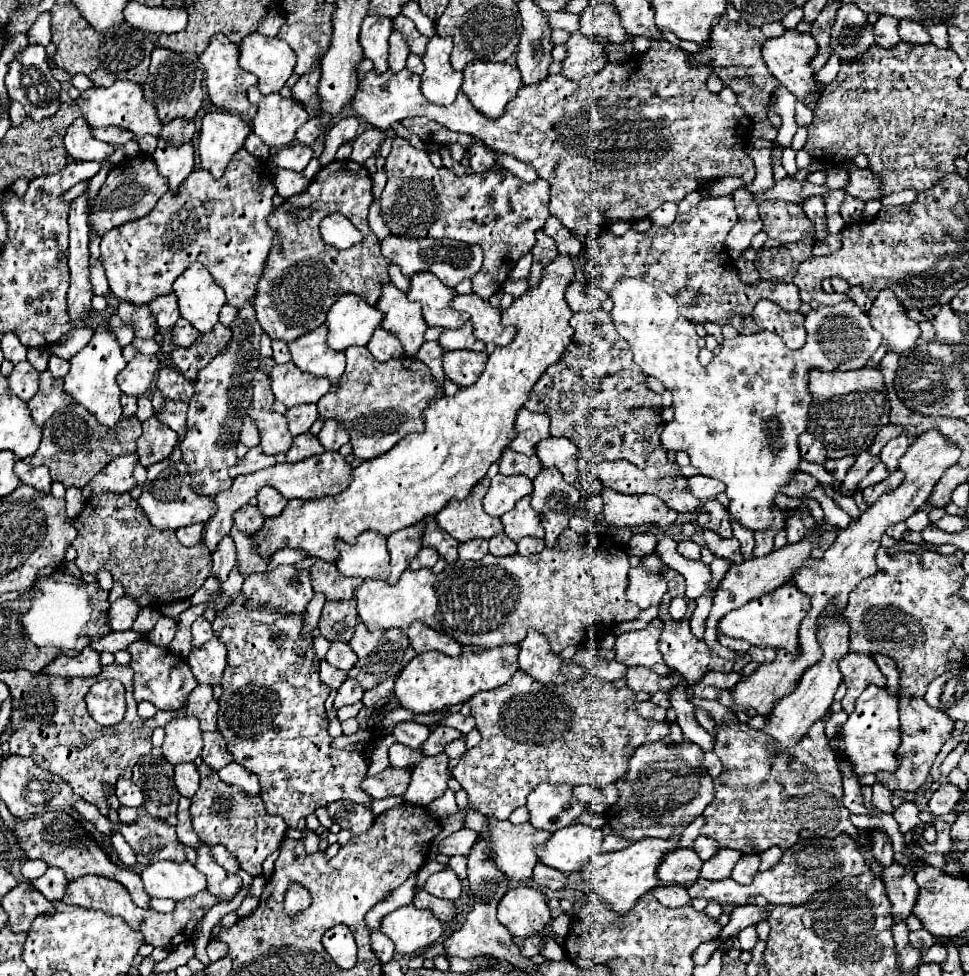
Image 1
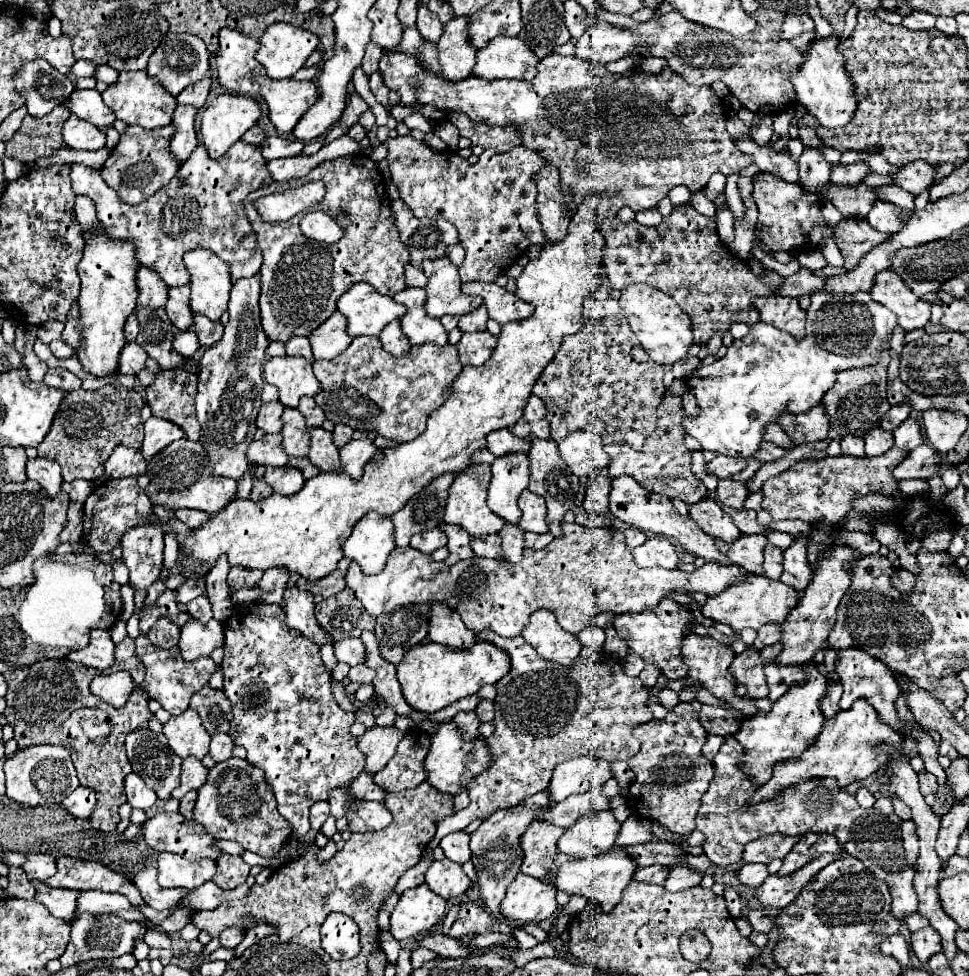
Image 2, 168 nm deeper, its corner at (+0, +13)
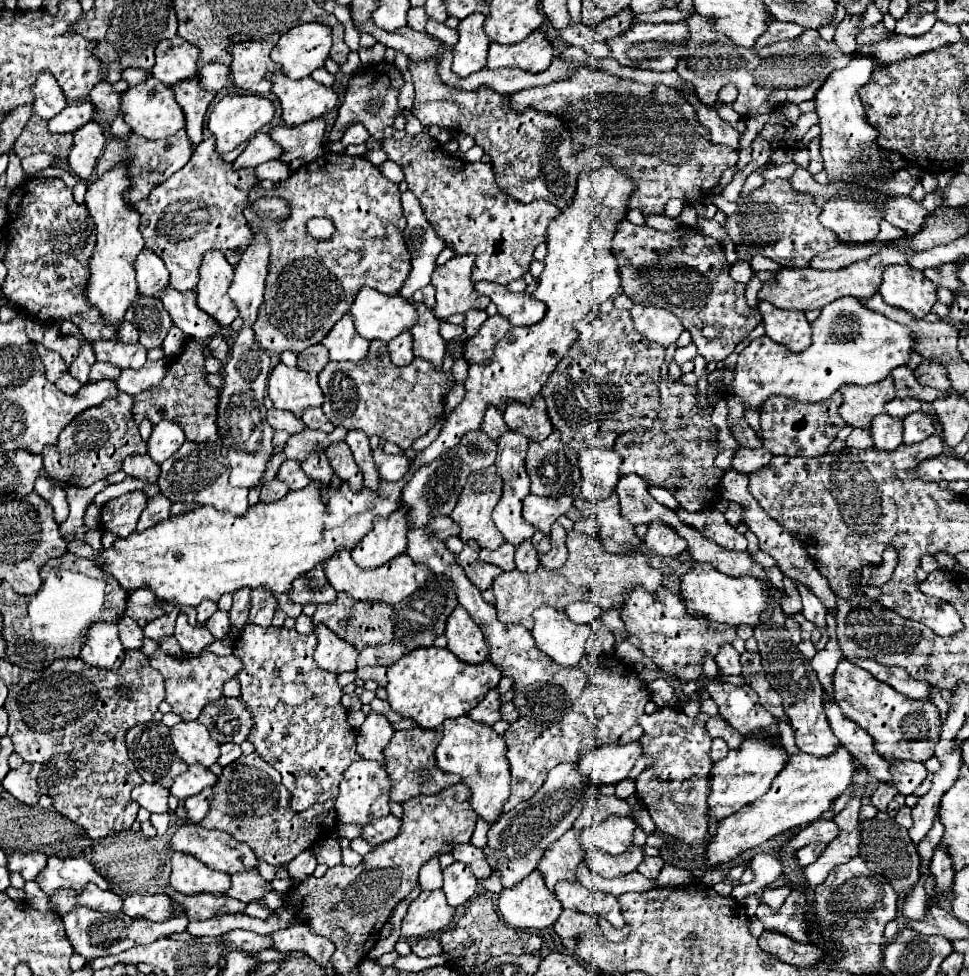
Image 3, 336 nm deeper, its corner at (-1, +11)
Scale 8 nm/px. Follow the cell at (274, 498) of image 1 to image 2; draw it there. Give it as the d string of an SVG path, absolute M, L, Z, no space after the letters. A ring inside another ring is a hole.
M283 466L283 468L267 468L265 470L265 480L273 486L275 492L279 494L295 494L303 488L305 478L297 466Z

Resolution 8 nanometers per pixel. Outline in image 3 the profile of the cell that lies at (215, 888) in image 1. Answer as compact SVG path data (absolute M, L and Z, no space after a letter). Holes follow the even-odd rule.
M242 870L230 876L232 886L228 888L228 896L242 900L244 904L252 902L254 898L260 898L262 894L266 894L270 890L270 884L256 872L256 870Z

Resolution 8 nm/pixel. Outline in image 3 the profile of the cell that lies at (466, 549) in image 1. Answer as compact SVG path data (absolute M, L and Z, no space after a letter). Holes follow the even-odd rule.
M504 542L496 550L480 550L480 560L488 562L488 564L494 564L502 570L512 570L514 568L514 546Z

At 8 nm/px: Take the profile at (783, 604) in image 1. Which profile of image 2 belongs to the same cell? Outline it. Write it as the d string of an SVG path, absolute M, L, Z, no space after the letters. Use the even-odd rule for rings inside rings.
M751 574L749 578L745 578L745 582L737 582L729 586L729 590L723 590L721 594L707 596L705 604L701 606L701 612L705 618L727 624L733 630L743 630L743 628L757 630L763 624L771 624L771 622L783 624L793 606L797 606L797 592L791 586L785 586L781 580L759 578Z

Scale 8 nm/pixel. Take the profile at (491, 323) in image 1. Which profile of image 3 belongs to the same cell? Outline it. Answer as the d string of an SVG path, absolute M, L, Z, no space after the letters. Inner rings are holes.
M476 282L474 284L478 294L486 294L496 306L498 314L508 318L512 326L530 326L542 320L546 306L524 292L510 292L506 286L496 282Z

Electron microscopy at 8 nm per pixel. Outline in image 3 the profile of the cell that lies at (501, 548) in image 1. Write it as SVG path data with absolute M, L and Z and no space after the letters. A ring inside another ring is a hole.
M524 540L522 544L516 546L516 556L514 556L514 562L516 562L516 568L518 570L524 570L524 572L534 572L536 566L538 566L538 554L532 546L530 540Z

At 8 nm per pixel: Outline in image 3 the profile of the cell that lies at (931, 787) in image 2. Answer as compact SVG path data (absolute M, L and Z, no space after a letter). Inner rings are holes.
M900 762L898 764L898 776L894 776L894 780L898 780L898 792L908 796L914 794L914 790L924 782L926 778L926 768L922 762Z

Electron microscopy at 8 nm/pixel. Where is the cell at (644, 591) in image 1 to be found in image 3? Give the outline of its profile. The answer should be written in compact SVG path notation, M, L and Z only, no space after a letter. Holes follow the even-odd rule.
M650 524L644 538L644 548L660 558L676 558L684 552L686 542L670 526Z

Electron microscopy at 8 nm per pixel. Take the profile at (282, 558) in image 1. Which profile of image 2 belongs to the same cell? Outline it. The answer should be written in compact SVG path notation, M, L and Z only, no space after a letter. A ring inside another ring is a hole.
M269 568L263 578L257 582L259 590L263 592L263 602L267 604L279 604L283 602L283 590L289 580L289 574L285 568Z

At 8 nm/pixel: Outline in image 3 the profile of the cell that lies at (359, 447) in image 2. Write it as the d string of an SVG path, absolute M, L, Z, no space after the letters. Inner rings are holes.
M376 448L372 450L372 458L374 458L374 464L376 464L376 470L380 474L380 478L384 480L400 480L404 474L406 474L406 468L410 464L410 460L402 454L384 454L382 448Z

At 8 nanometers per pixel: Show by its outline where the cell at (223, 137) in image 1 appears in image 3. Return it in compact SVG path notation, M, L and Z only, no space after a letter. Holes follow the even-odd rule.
M252 94L224 96L220 102L216 102L216 106L208 118L208 128L216 138L216 152L218 154L230 152L244 140L250 140L262 126L266 126L272 120L272 116L274 116L272 102L262 96L252 96Z

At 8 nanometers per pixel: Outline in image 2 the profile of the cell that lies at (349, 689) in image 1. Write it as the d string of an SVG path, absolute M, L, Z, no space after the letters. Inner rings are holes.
M361 664L361 666L353 666L351 672L349 672L349 678L353 682L361 682L361 684L371 684L373 678L375 678L375 670L369 668L367 664Z

